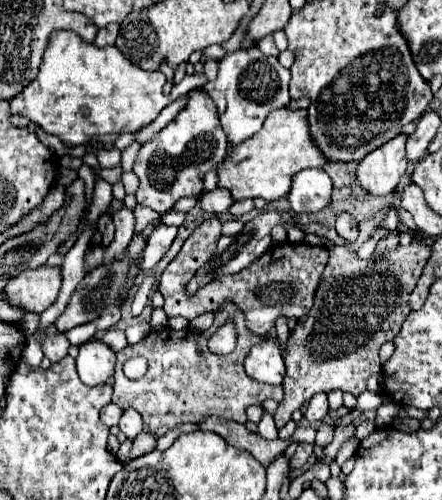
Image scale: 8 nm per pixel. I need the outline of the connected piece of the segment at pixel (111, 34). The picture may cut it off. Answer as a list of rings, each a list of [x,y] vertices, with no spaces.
[[[111,23],[106,29],[100,29],[96,35],[94,45],[96,47],[106,47],[106,45],[114,45],[119,35],[120,25],[118,23]]]

